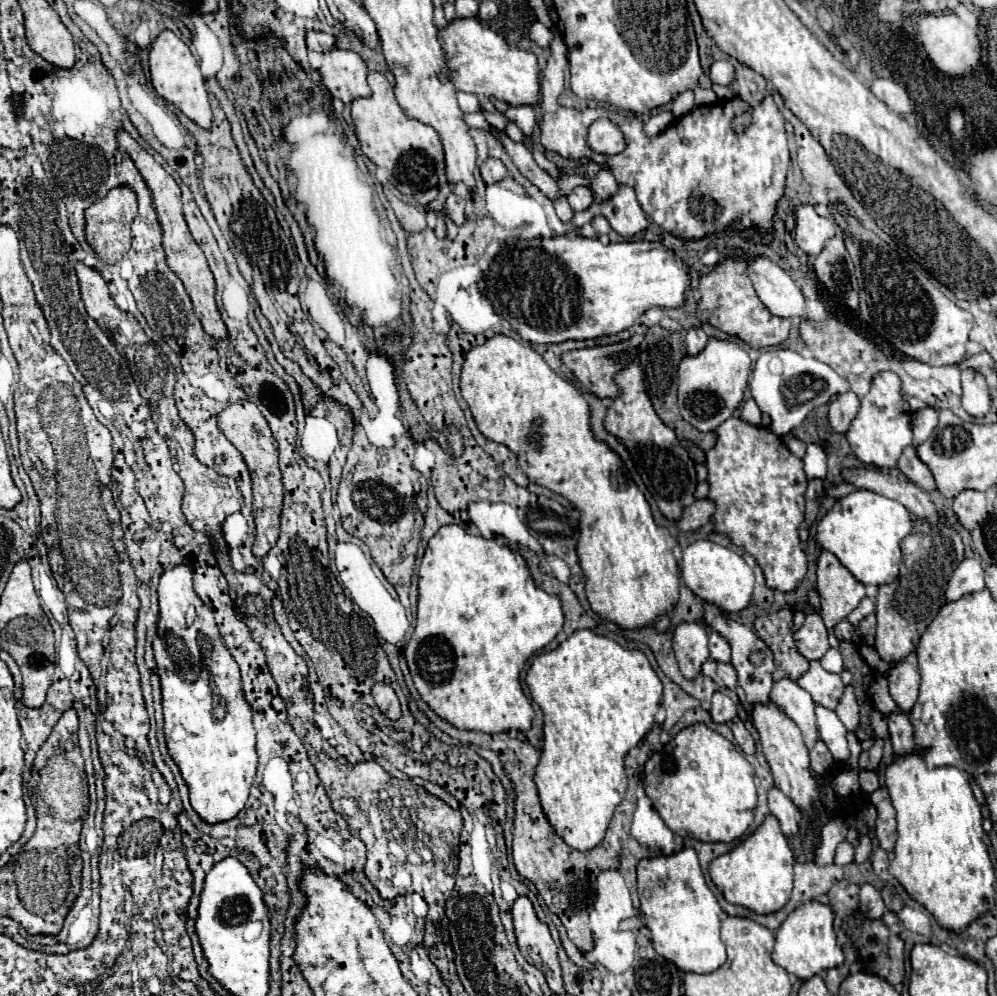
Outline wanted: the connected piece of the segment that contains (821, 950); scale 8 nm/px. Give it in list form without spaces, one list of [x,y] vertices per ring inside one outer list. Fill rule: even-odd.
[[[811,900],[807,904],[801,904],[787,916],[787,920],[781,924],[781,928],[775,932],[775,950],[773,950],[773,962],[785,968],[789,974],[795,974],[801,980],[807,980],[821,970],[837,968],[843,964],[845,956],[841,946],[837,944],[837,934],[833,928],[833,910],[827,904],[821,904],[817,900]]]

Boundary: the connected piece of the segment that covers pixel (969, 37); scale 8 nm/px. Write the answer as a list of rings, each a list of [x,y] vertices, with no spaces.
[[[927,14],[919,16],[915,20],[915,30],[917,36],[929,56],[929,60],[937,66],[939,72],[949,74],[949,76],[961,76],[967,74],[977,62],[979,62],[979,52],[981,52],[981,40],[977,36],[977,30],[963,22],[957,14]]]

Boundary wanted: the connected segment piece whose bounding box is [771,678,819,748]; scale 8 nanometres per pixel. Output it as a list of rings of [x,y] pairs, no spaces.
[[[781,678],[773,684],[771,700],[801,728],[807,748],[813,748],[819,740],[819,730],[815,722],[815,702],[811,694],[791,678]]]

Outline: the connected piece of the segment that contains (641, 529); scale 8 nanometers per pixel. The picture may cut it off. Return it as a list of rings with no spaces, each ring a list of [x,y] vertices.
[[[495,334],[483,346],[467,352],[461,370],[461,396],[469,404],[473,420],[485,438],[505,444],[519,458],[519,466],[531,482],[561,494],[581,512],[577,556],[585,574],[585,592],[591,610],[621,628],[649,626],[659,614],[669,612],[679,600],[679,568],[673,556],[677,538],[655,522],[647,498],[623,468],[619,454],[595,438],[589,422],[591,406],[585,396],[569,380],[555,374],[529,344],[505,334]]]

